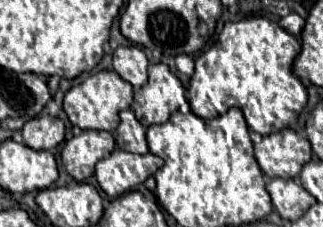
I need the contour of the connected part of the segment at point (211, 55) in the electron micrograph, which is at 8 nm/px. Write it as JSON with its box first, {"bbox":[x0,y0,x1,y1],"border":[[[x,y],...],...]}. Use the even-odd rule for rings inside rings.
{"bbox":[188,18,307,136],"border":[[[247,18],[241,22],[227,22],[217,42],[209,50],[201,52],[195,60],[195,74],[191,76],[188,87],[188,102],[193,114],[207,120],[221,116],[235,106],[243,112],[249,128],[259,132],[261,136],[287,128],[307,104],[307,90],[301,84],[301,80],[291,72],[291,64],[299,52],[301,52],[299,40],[273,20]]]}

